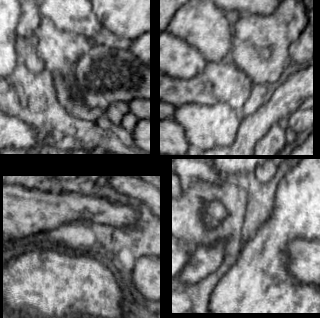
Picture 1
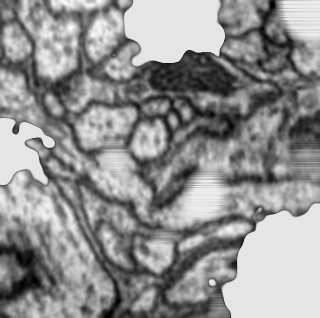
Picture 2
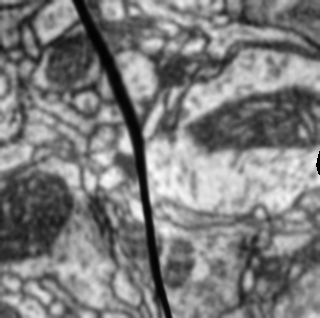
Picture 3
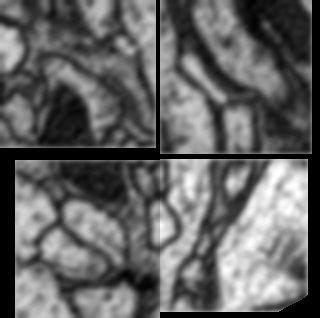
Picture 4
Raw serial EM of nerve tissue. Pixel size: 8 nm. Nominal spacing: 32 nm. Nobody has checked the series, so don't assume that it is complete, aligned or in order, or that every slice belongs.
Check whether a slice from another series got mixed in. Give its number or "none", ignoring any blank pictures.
3

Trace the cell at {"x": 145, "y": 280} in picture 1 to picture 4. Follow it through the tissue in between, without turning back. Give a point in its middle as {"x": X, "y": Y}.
{"x": 239, "y": 136}

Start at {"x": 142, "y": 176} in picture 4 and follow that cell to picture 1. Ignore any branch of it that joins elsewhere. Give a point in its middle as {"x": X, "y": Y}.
{"x": 142, "y": 108}

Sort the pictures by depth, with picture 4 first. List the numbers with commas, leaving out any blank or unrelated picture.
4, 2, 1

